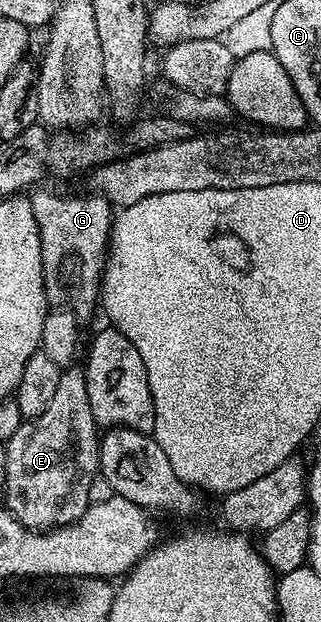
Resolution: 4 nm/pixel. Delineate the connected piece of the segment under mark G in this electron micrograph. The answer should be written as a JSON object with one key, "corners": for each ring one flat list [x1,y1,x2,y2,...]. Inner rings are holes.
{"corners":[[38,192,29,197,40,230,47,301,54,306,69,308,82,322,86,322,100,300,112,227,112,205,103,196,89,195,61,196,58,192]]}

